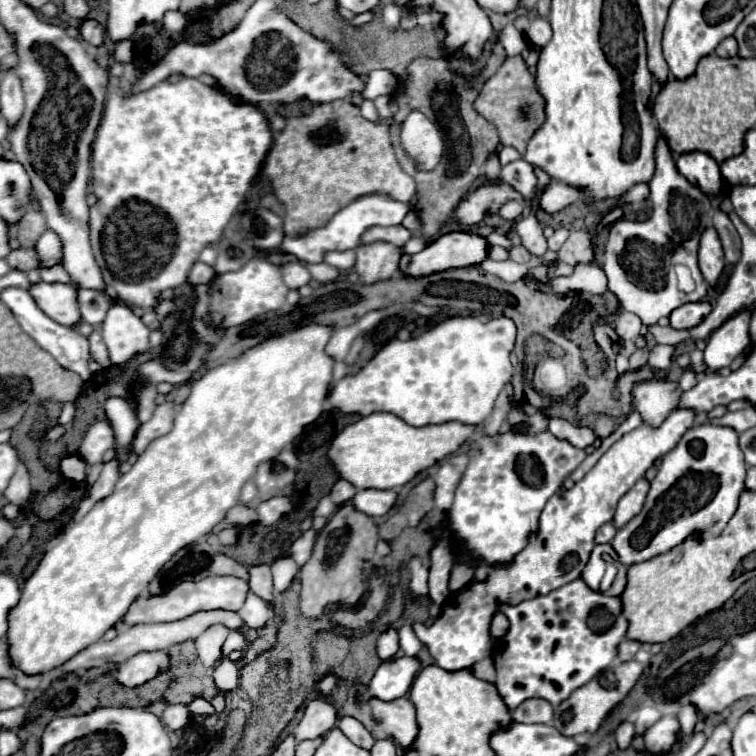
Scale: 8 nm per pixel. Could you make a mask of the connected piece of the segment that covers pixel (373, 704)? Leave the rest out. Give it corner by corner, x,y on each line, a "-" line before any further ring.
368,698
368,706
374,726
380,732
384,732
386,738
392,738
402,748
408,748
414,742
418,734
416,710
408,698
390,700
390,702

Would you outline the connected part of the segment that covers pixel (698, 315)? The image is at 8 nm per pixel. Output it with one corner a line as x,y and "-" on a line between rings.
694,302
694,304
684,304
676,308
670,314
670,326
676,330
690,330
698,326
712,310
710,302

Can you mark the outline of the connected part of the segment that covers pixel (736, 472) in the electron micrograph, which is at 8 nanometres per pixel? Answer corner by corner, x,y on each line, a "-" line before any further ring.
698,424
688,428
688,432
680,438
676,448
672,452
664,454
658,466
656,478
650,482
648,500
644,502
644,508
640,514
636,514
610,542
616,550
620,562
624,566
650,560
658,554
668,552
670,548
682,544
688,536
698,536
700,540
706,538
710,528
716,520
730,520
732,514
738,508
738,498
744,490
744,478
746,478
746,464
744,454
738,446
738,432
734,428
726,426
714,426
714,424

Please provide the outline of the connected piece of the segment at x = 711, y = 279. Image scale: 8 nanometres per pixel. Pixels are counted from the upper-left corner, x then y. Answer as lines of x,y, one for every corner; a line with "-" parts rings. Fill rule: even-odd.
710,226
700,238
700,252
698,252
698,262
700,262
700,272
704,280
710,286
716,286
722,270
724,270
724,252
720,246
720,238
716,230

